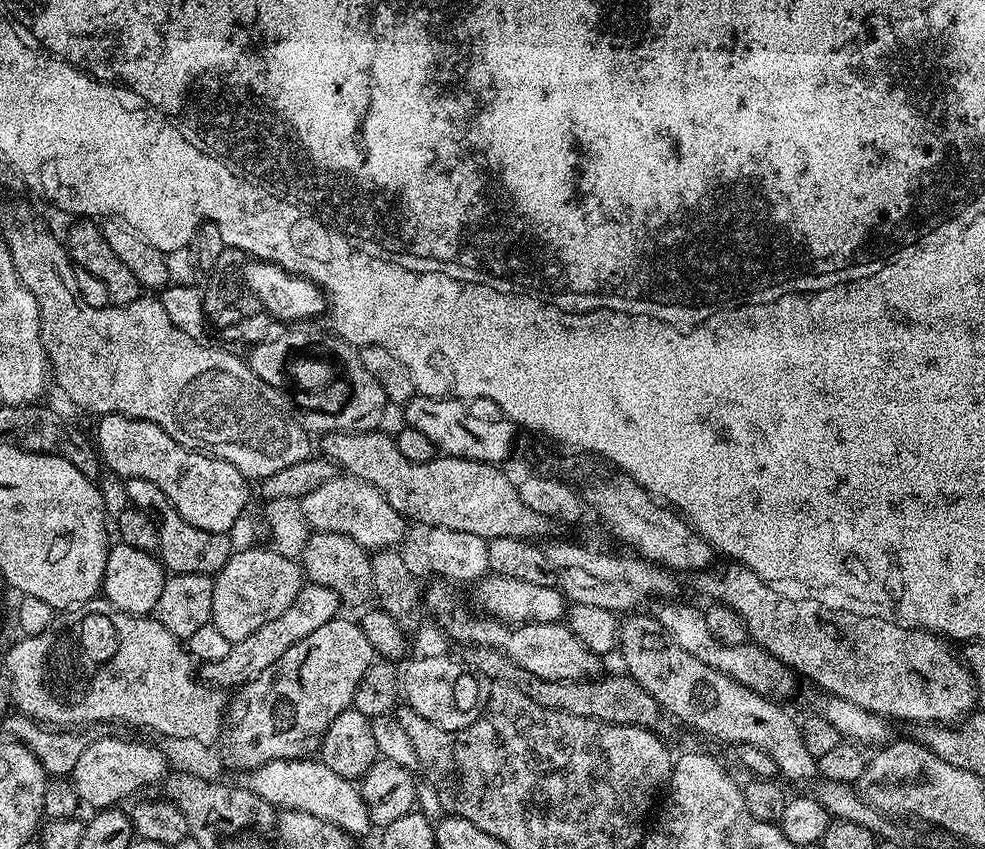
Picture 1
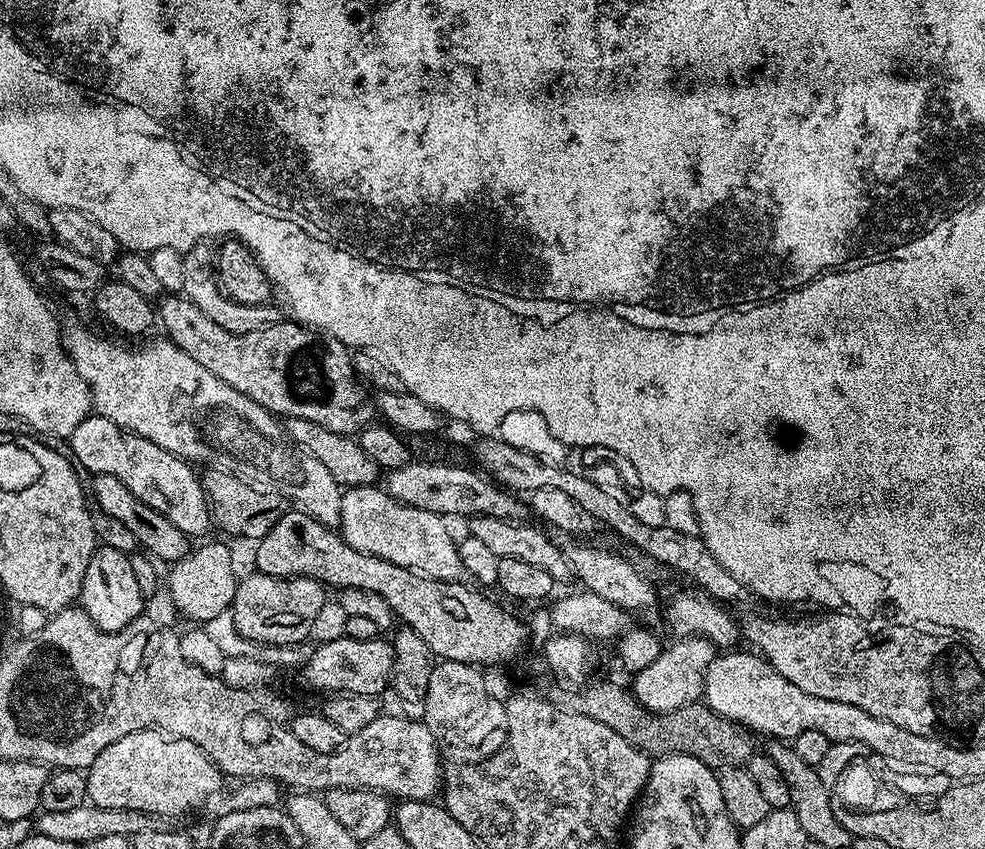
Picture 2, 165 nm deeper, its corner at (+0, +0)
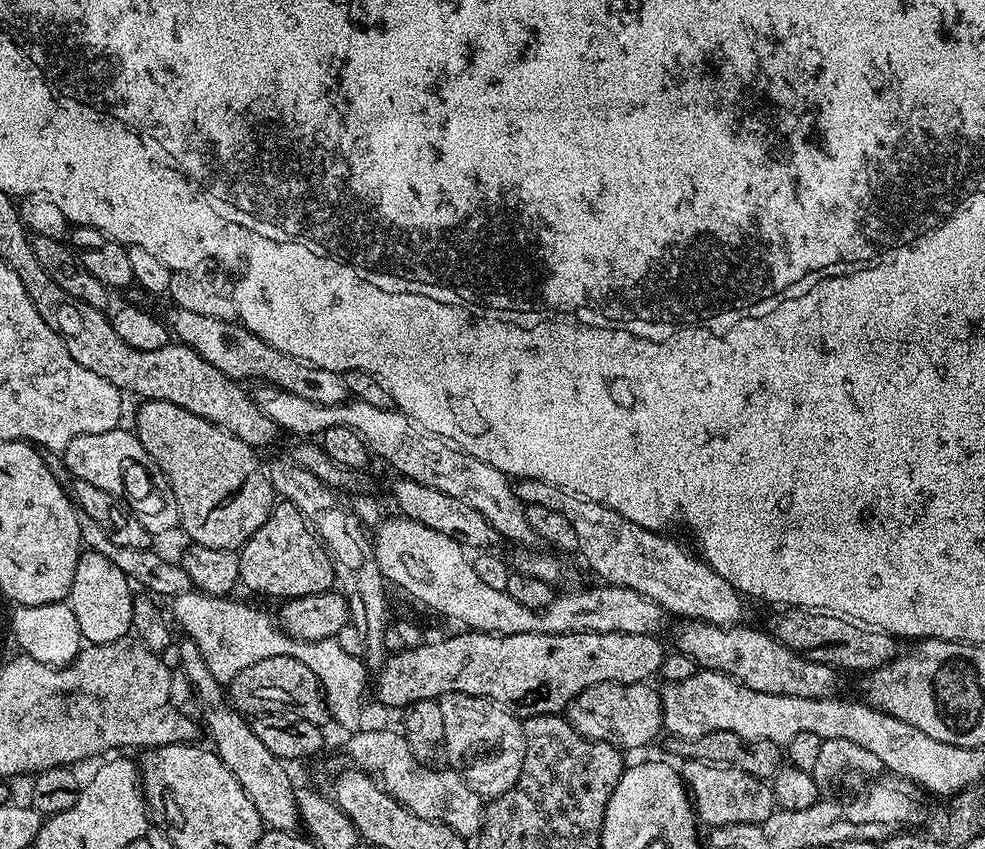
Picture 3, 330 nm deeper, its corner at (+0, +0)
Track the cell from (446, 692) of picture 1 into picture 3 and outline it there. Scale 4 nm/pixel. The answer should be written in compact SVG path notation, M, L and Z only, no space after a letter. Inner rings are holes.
M446 694L440 697L442 723L446 730L444 751L451 771L457 772L482 798L506 794L518 782L526 758L524 725L503 704L487 696Z

